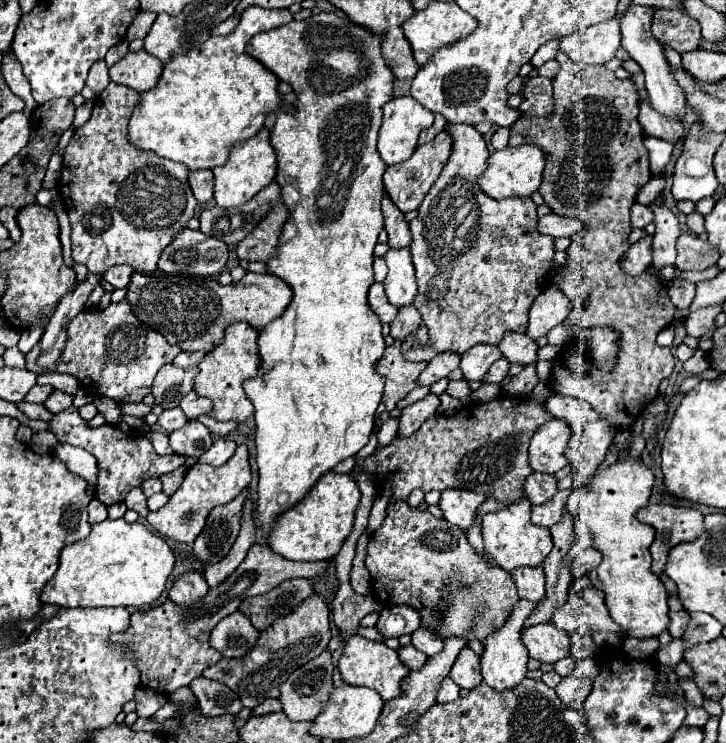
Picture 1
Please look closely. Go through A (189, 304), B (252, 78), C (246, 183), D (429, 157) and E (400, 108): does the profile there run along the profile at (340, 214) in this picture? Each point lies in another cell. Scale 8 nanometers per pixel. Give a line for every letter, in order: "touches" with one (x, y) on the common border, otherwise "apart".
A: touches (286, 305)
B: touches (259, 60)
C: touches (275, 153)
D: touches (382, 181)
E: touches (379, 130)

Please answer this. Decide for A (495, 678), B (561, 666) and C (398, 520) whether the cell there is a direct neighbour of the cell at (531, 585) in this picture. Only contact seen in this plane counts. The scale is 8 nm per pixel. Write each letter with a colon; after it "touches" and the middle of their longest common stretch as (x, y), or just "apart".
A: touches (528, 600)
B: apart
C: touches (514, 585)

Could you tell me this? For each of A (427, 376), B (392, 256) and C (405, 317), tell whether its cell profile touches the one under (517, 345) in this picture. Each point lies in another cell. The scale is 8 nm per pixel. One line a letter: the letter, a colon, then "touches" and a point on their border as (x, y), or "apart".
A: apart
B: apart
C: apart

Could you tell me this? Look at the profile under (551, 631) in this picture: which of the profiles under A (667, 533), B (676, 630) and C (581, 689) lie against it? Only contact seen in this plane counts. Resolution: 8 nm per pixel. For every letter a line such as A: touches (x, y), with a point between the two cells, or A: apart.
A: apart
B: apart
C: apart

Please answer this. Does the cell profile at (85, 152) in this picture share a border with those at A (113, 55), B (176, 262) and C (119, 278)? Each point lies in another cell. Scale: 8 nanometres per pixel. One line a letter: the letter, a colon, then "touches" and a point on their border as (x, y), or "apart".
A: apart
B: touches (166, 247)
C: touches (120, 264)

